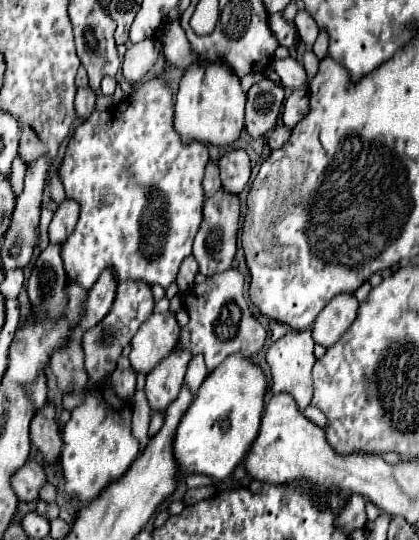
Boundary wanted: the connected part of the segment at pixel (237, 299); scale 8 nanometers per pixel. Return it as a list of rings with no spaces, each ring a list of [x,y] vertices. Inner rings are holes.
[[[231,268],[227,272],[221,272],[217,276],[209,276],[203,284],[195,284],[185,294],[185,308],[189,312],[191,322],[187,328],[181,328],[179,346],[189,348],[193,354],[203,354],[207,370],[213,372],[227,356],[231,354],[243,354],[251,356],[261,350],[267,332],[265,328],[255,320],[247,300],[243,298],[243,284],[245,276]]]

